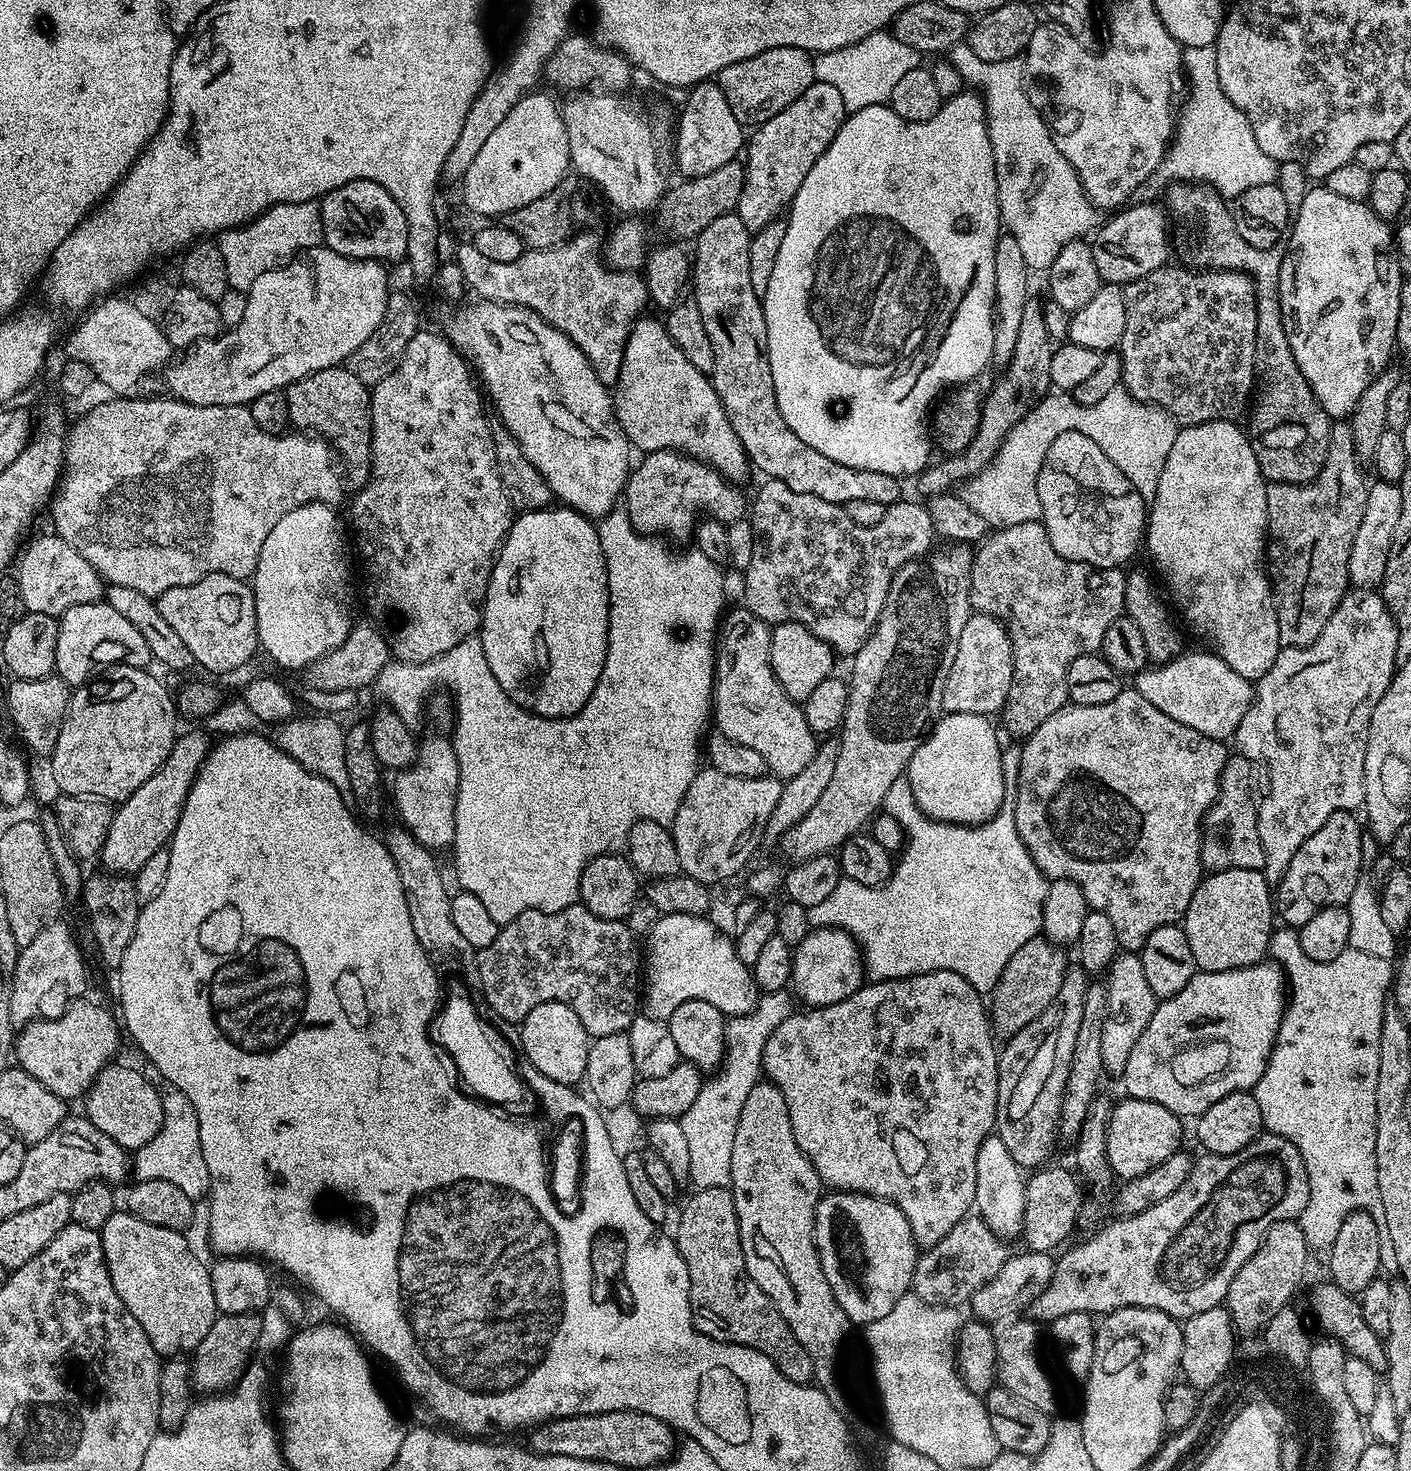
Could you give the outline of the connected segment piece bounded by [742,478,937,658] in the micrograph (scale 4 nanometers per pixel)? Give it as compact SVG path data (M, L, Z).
M771 478L763 481L765 484L756 492L756 497L750 500L750 519L752 529L754 530L754 555L750 557L750 566L743 569L744 576L744 600L743 607L749 608L751 612L758 618L762 618L770 626L777 624L785 624L791 620L795 624L806 626L818 638L822 638L826 643L831 644L833 653L840 652L845 658L855 656L860 647L868 641L868 637L872 635L872 628L878 622L882 606L888 597L888 591L892 585L892 579L896 571L903 566L909 564L911 560L923 557L925 554L933 551L934 545L932 540L937 539L936 528L930 522L930 514L927 507L923 503L915 504L912 500L901 498L894 504L889 504L884 509L884 517L882 522L878 522L878 526L858 526L858 522L850 519L850 514L846 514L843 506L834 502L826 502L822 498L814 498L814 494L798 494L798 490L790 490L790 486L786 486L782 482Z

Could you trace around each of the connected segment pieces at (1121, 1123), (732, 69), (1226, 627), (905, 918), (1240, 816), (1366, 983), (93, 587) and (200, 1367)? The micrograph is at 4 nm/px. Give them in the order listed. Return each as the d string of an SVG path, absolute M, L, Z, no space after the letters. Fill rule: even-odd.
M1124 1098L1121 1104L1117 1103L1112 1110L1106 1138L1106 1154L1113 1173L1127 1182L1166 1162L1166 1158L1181 1151L1184 1128L1180 1124L1183 1124L1181 1117L1153 1100Z
M775 48L762 50L762 54L754 54L754 58L742 58L742 62L722 69L718 83L722 94L726 94L726 102L730 102L730 110L734 110L734 118L745 126L759 126L786 110L790 102L817 81L812 57L813 53L797 48Z
M1215 420L1181 427L1174 438L1174 446L1170 446L1170 454L1166 457L1166 466L1162 466L1162 478L1158 478L1158 490L1150 502L1148 523L1146 525L1146 548L1156 563L1156 568L1164 572L1164 584L1172 591L1184 620L1205 640L1207 647L1230 666L1242 678L1253 682L1262 678L1270 666L1274 666L1274 658L1278 658L1281 650L1278 634L1278 618L1276 603L1272 600L1272 585L1269 573L1266 571L1266 537L1268 536L1268 515L1266 514L1266 481L1258 466L1258 458L1252 449L1249 433L1239 428L1239 423L1231 420Z
M907 775L894 778L893 784L890 785L890 790L886 790L886 798L882 808L885 813L892 815L901 824L906 833L906 843L895 861L892 877L885 884L881 884L879 888L862 886L862 882L841 878L838 886L834 886L834 891L831 892L830 898L825 898L822 902L818 902L817 905L808 908L807 918L810 926L812 928L841 928L855 937L857 944L860 946L861 955L864 958L865 973L873 981L900 980L902 977L932 973L934 970L950 970L951 972L962 974L976 988L977 992L981 994L991 993L993 988L996 987L998 978L1001 977L1002 970L1005 969L1006 963L1010 958L1014 956L1015 951L1041 933L1042 906L1046 902L1046 894L1048 893L1048 885L1050 883L1048 877L1042 874L1042 870L1038 870L1034 858L1030 858L1030 854L1026 850L1026 846L1016 829L1016 819L1013 818L1011 811L1001 810L996 815L991 816L984 824L971 826L966 824L947 824L941 820L932 820L918 806L918 802L914 798L914 790L910 790L910 782Z
M1239 754L1229 755L1220 775L1220 793L1204 815L1200 841L1200 863L1205 873L1222 870L1261 870L1264 866L1264 851L1258 838L1256 805L1254 795L1248 789L1248 775L1254 772L1251 760Z
M1280 926L1273 931L1272 941L1268 943L1268 956L1279 964L1285 977L1290 995L1284 1005L1284 1017L1280 1023L1280 1029L1276 1035L1276 1044L1272 1047L1272 1053L1268 1059L1266 1070L1262 1078L1258 1078L1254 1095L1258 1102L1258 1110L1262 1110L1262 1122L1269 1132L1278 1134L1290 1142L1302 1154L1302 1162L1306 1166L1306 1174L1310 1182L1310 1202L1306 1202L1306 1210L1298 1218L1302 1234L1306 1238L1309 1249L1327 1250L1332 1247L1334 1238L1338 1238L1338 1230L1342 1222L1355 1212L1369 1212L1370 1215L1382 1217L1382 1198L1378 1194L1378 1166L1374 1154L1374 1142L1376 1141L1376 1091L1378 1090L1378 1042L1382 1038L1382 1018L1384 1008L1390 1003L1392 981L1394 979L1394 964L1392 960L1378 958L1377 955L1366 954L1365 951L1352 948L1346 949L1334 962L1314 962L1314 958L1306 958L1302 951L1297 933L1287 926Z
M55 534L40 536L28 549L26 548L19 553L20 569L14 573L14 579L27 611L50 614L59 618L63 612L70 610L70 606L95 604L105 595L105 581L101 580L94 570L94 566L90 566L90 562L86 562L86 558L82 558L82 554L78 554L78 550L74 550L74 546L70 546L70 542L66 542L61 536Z
M247 1312L217 1315L214 1326L210 1326L210 1334L202 1338L202 1342L190 1356L193 1389L200 1391L200 1394L220 1394L231 1389L253 1359L252 1351L257 1351L261 1334L260 1314Z

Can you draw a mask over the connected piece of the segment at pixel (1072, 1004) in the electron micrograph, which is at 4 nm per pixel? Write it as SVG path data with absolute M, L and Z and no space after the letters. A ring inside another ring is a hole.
M1070 966L1062 978L1062 986L1058 994L1054 994L1054 1002L1034 1018L1034 1022L1027 1024L1018 1034L1014 1034L999 1049L996 1065L998 1066L998 1106L996 1107L995 1131L1010 1150L1014 1162L1024 1170L1036 1170L1049 1163L1048 1156L1052 1156L1054 1149L1048 1144L1030 1144L1030 1140L1022 1140L1020 1126L1014 1126L1018 1118L1022 1118L1036 1098L1038 1090L1046 1090L1044 1080L1046 1074L1058 1074L1052 1070L1052 1054L1056 1046L1056 1030L1058 1024L1066 1024L1066 1032L1078 1030L1082 1022L1082 1002L1086 1002L1086 990L1090 983L1089 973L1079 966Z

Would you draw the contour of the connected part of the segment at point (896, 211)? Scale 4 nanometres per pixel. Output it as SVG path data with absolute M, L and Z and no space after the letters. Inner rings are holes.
M964 91L968 92L949 95L940 105L938 114L926 122L906 122L906 118L898 118L888 104L866 106L851 113L838 134L834 134L834 142L830 142L822 158L818 158L810 174L806 174L806 182L802 182L786 212L786 238L782 238L782 247L774 261L770 286L766 286L762 293L774 394L778 398L778 410L782 410L782 418L786 418L786 426L790 426L790 430L794 430L806 446L814 446L818 454L826 454L826 458L834 458L834 462L842 462L842 466L879 470L882 474L897 478L915 477L923 472L930 464L930 432L926 427L930 409L945 390L977 379L981 375L979 372L992 364L996 325L994 246L1002 234L1002 221L998 206L996 163L994 150L990 146L988 121L984 118L984 101L975 91Z

